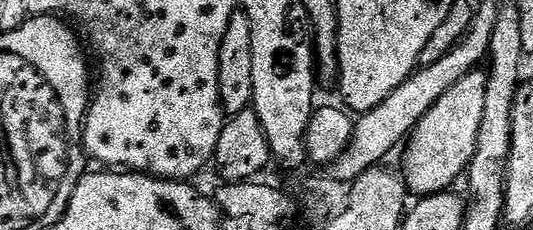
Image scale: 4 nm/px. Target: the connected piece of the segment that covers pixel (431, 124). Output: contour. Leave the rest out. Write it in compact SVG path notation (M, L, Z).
M475 69L466 73L452 88L434 101L434 105L418 121L406 139L402 178L413 196L436 195L449 190L456 178L463 176L478 145L478 129L482 125L482 109L486 109L487 74Z

